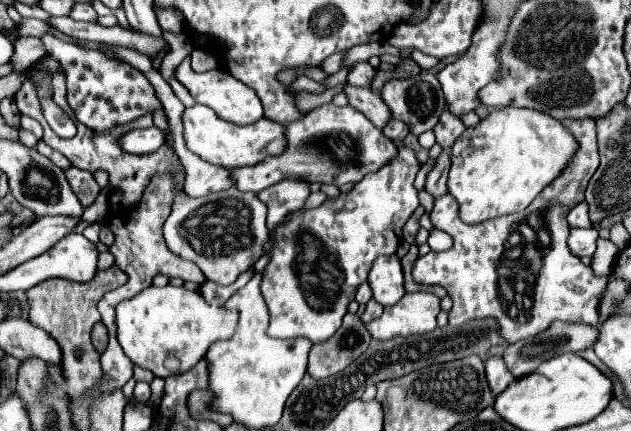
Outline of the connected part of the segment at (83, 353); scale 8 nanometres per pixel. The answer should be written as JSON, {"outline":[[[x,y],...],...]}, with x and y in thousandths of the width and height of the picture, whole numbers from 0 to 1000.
{"outline":[[[185,615],[154,629],[151,643],[138,657],[119,657],[106,647],[74,647],[43,675],[43,703],[46,703],[46,745],[68,768],[74,768],[97,810],[97,852],[103,861],[106,879],[106,912],[122,926],[128,916],[138,916],[144,903],[154,898],[160,884],[160,842],[157,819],[144,800],[141,773],[144,759],[160,740],[154,722],[157,694],[192,661],[201,657],[201,633],[192,629]]]}

